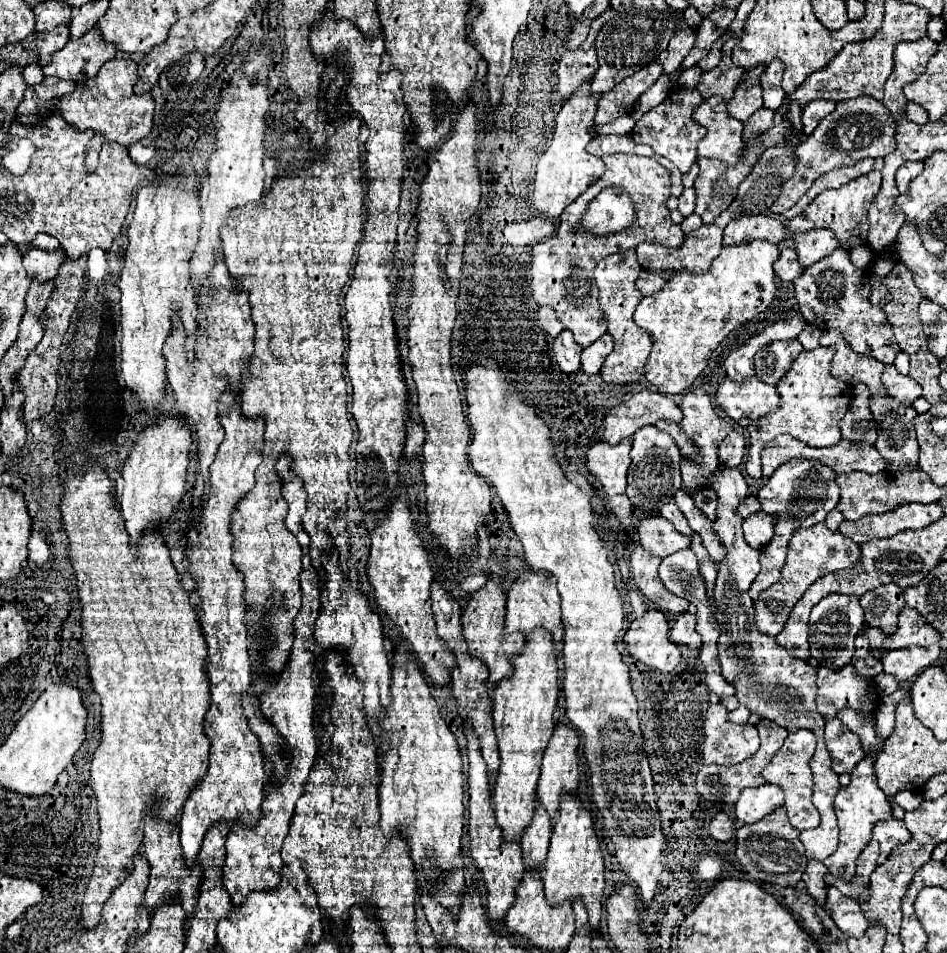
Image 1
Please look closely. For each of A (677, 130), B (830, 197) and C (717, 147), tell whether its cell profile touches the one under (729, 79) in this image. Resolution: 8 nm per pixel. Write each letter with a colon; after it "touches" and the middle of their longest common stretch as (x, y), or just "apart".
A: touches (699, 92)
B: apart
C: touches (715, 94)

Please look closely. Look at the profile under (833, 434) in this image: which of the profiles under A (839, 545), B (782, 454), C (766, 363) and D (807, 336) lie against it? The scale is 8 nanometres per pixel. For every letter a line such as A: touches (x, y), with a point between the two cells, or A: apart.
A: apart
B: touches (773, 439)
C: touches (790, 368)
D: touches (810, 350)

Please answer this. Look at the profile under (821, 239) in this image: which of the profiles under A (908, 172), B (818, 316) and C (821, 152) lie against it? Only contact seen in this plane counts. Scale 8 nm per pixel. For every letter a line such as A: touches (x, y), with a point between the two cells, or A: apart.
A: apart
B: touches (823, 257)
C: apart

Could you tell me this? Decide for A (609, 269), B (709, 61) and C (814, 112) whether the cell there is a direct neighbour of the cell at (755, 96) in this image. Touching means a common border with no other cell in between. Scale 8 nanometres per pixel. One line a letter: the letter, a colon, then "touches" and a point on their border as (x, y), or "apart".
A: apart
B: apart
C: apart

